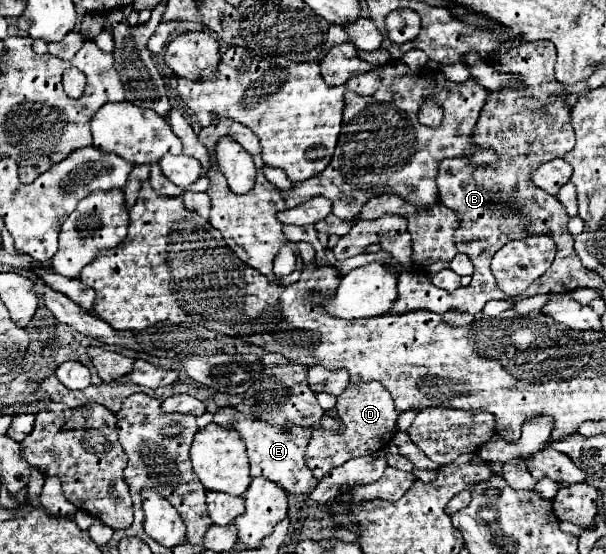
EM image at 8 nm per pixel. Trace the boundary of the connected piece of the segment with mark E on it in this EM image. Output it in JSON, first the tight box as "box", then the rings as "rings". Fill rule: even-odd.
{"box":[233,412,317,494],"rings":[[[241,412],[235,414],[233,428],[241,434],[241,438],[247,446],[247,456],[251,462],[251,476],[263,476],[267,480],[273,480],[287,492],[295,492],[295,494],[311,492],[317,486],[317,480],[313,478],[313,474],[309,472],[309,468],[303,462],[303,450],[311,438],[313,428],[303,428],[303,426],[295,426],[295,424],[269,426],[269,424],[259,422],[253,416],[247,416]]]}

